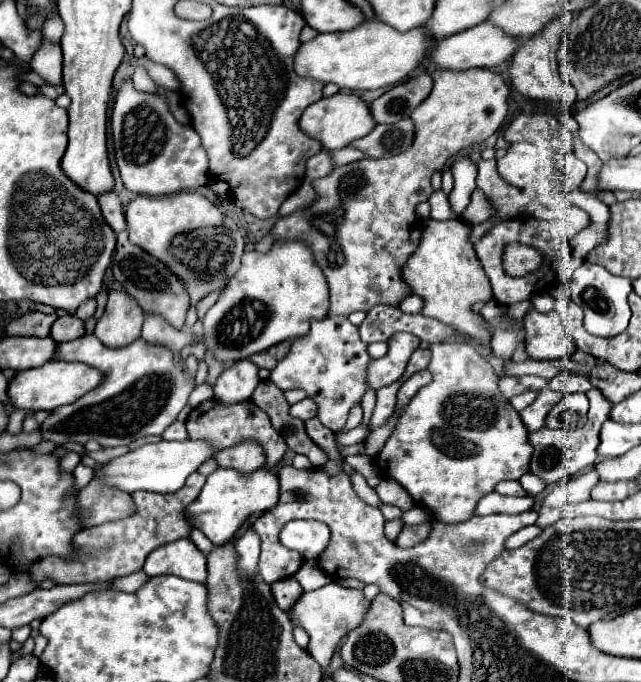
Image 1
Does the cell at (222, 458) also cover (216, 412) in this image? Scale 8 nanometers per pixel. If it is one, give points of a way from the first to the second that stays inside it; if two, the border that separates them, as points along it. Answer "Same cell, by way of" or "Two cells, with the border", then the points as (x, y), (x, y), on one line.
Two cells, with the border (215, 452), (231, 448), (247, 439), (257, 440), (267, 456), (264, 467)

